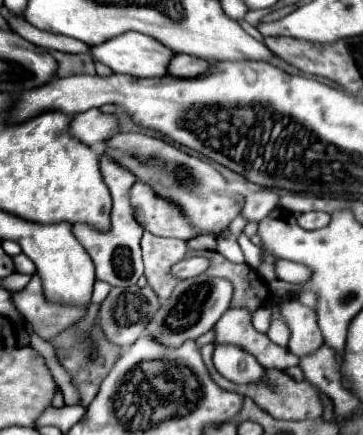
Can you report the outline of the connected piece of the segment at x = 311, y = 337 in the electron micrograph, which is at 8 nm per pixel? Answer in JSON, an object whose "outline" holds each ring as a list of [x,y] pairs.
{"outline":[[[285,297],[283,317],[291,329],[289,351],[295,353],[297,357],[313,353],[323,343],[323,335],[317,325],[315,311],[301,305],[297,297]]]}

